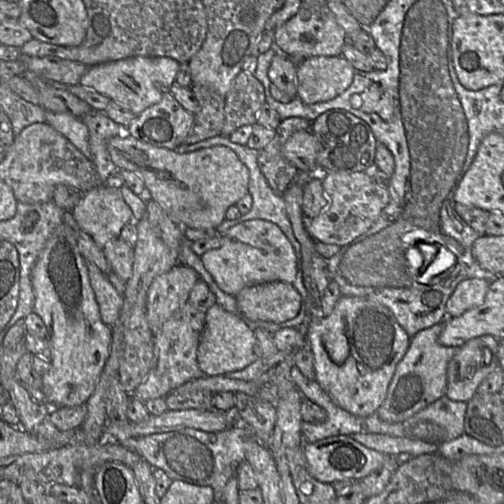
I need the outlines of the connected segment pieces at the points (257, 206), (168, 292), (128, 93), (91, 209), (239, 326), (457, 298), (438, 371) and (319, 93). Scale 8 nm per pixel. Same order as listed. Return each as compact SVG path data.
M219 135L219 136L208 138L193 144L189 144L189 145L182 143L175 149L175 151L179 153L193 152L199 149L209 148L213 146L225 146L230 148L239 157L240 161L247 167L249 171L248 191L252 197L252 207L250 211L246 214L241 214L237 219L227 220L225 218L224 221L217 227L218 234L223 235L228 229L235 226L237 223L241 221L252 220L252 219L268 220L276 224L281 229L281 231L284 233L284 235L287 237L287 239L289 240L289 242L294 248L294 251L296 254L296 261L297 261L297 273L296 273L296 278L292 283L292 285L299 292L301 296L301 302L302 302L302 298L307 298L307 291L302 278L303 269L302 269L301 245L300 245L300 242L298 242L298 240L294 236L290 220L286 213L283 195L280 195L271 189L271 187L269 186L267 180L265 179L264 175L262 174L259 168L259 165L258 165L259 150L249 148L246 145L240 145L240 144L231 142L228 137Z
M182 263L176 264L168 272L156 277L147 291L146 315L150 329L154 334L175 314L189 299L189 294L198 280L197 272Z
M135 56L89 67L80 84L93 88L138 116L145 109L157 104L170 91L179 67L180 63L170 57Z
M102 182L81 195L77 205L72 210L72 216L78 226L88 233L100 248L111 240L120 239L123 226L133 221L133 213L123 199L121 188L111 188Z
M214 303L206 312L205 326L197 349L198 366L207 377L226 376L242 370L261 358L261 352L254 330L240 314L226 311Z
M471 278L461 281L446 302L447 317L456 317L480 305L489 287L490 280Z
M444 321L420 330L410 339L403 358L396 365L386 397L376 411L378 417L388 423L406 423L416 413L433 403L446 392L446 369L458 347L443 346L438 337Z
M312 56L297 64L297 96L307 104L329 101L352 83L355 68L343 56Z

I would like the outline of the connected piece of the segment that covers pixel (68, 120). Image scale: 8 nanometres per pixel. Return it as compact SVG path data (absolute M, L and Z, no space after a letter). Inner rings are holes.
M46 111L46 123L64 135L86 158L92 159L89 129L81 118L67 113Z

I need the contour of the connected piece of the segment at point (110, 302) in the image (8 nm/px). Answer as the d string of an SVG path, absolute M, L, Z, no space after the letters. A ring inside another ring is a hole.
M82 253L90 279L90 286L94 292L102 321L112 327L119 318L124 298L110 283L105 274Z

